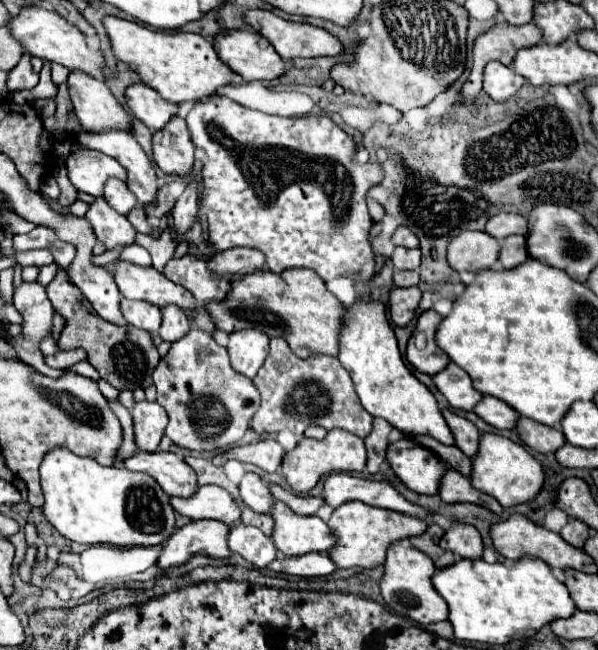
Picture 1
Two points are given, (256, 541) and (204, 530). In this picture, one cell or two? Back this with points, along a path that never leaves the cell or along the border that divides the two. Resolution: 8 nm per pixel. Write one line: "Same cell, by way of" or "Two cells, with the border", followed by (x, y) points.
Two cells, with the border (230, 527), (228, 544), (231, 548), (232, 553)

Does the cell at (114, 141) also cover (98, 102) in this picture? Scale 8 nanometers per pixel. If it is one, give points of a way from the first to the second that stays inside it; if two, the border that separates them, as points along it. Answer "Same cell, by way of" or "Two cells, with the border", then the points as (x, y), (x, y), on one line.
Two cells, with the border (80, 126), (87, 133), (90, 134), (99, 134), (110, 130), (117, 130), (120, 132), (132, 132)

